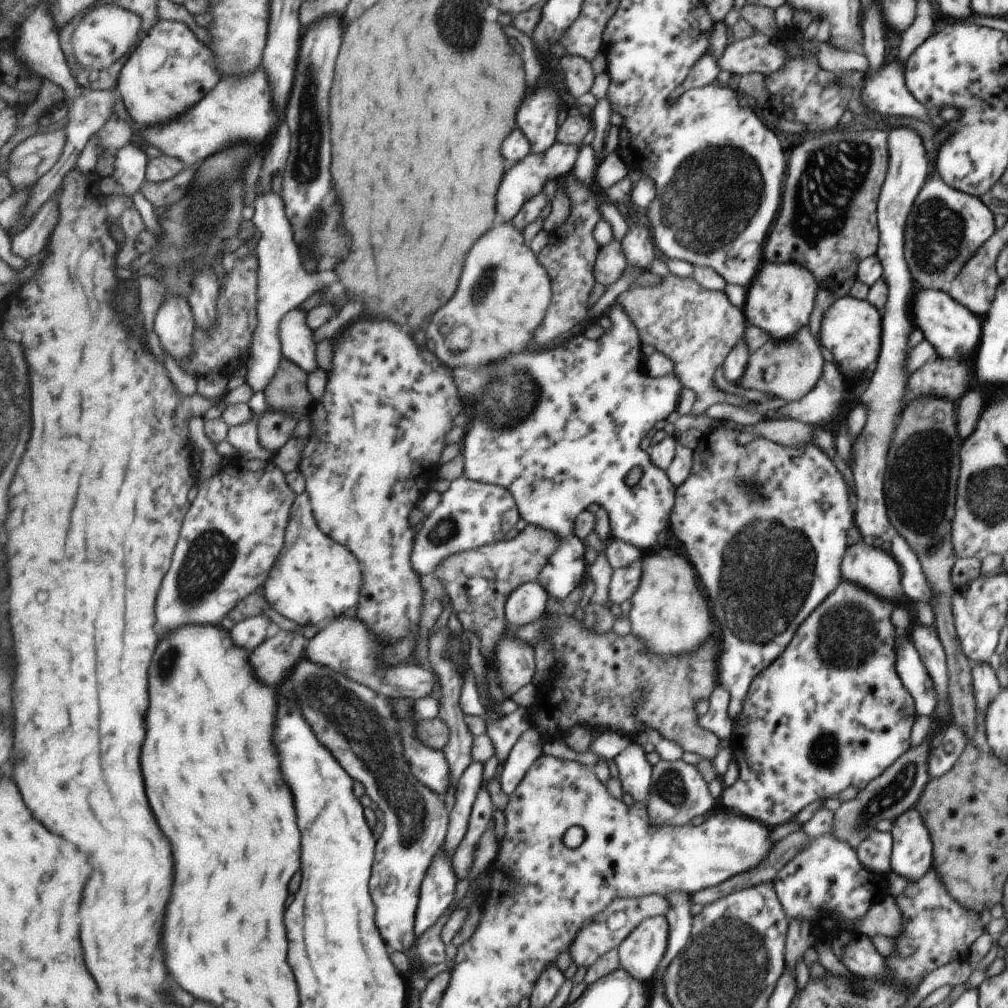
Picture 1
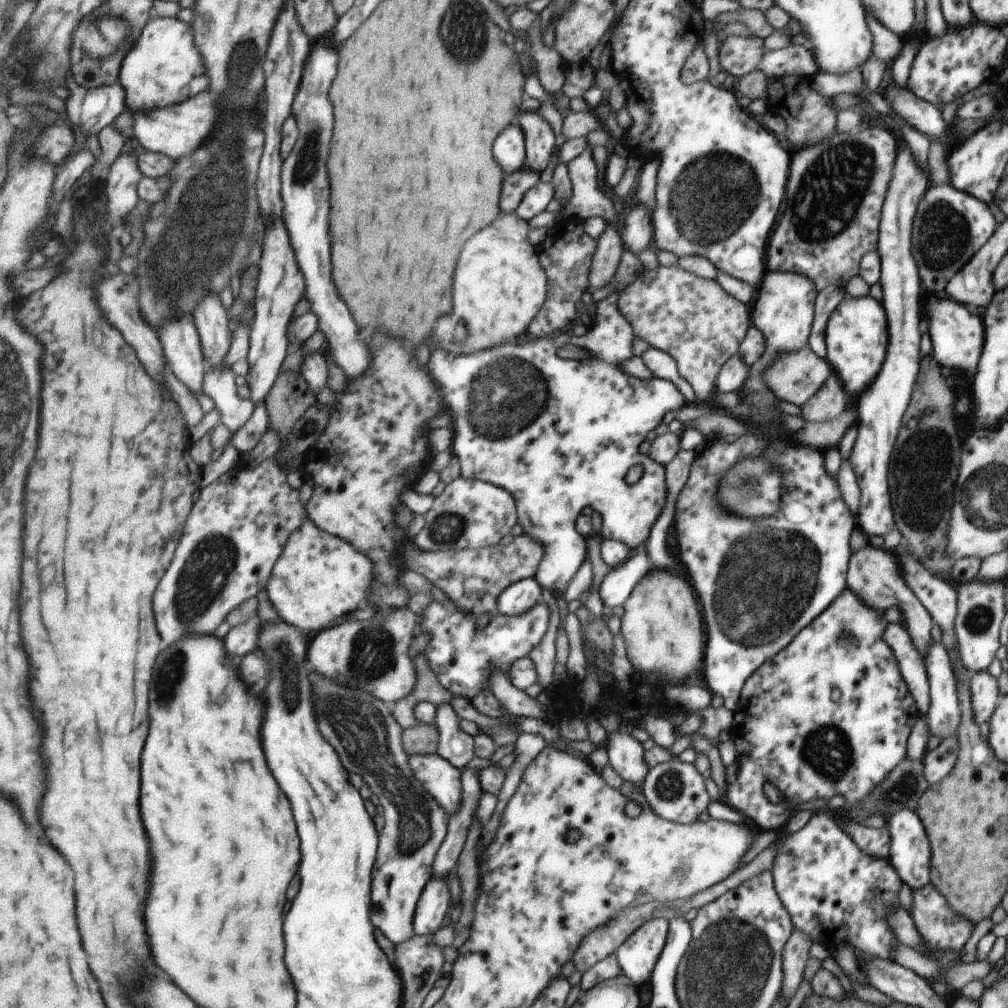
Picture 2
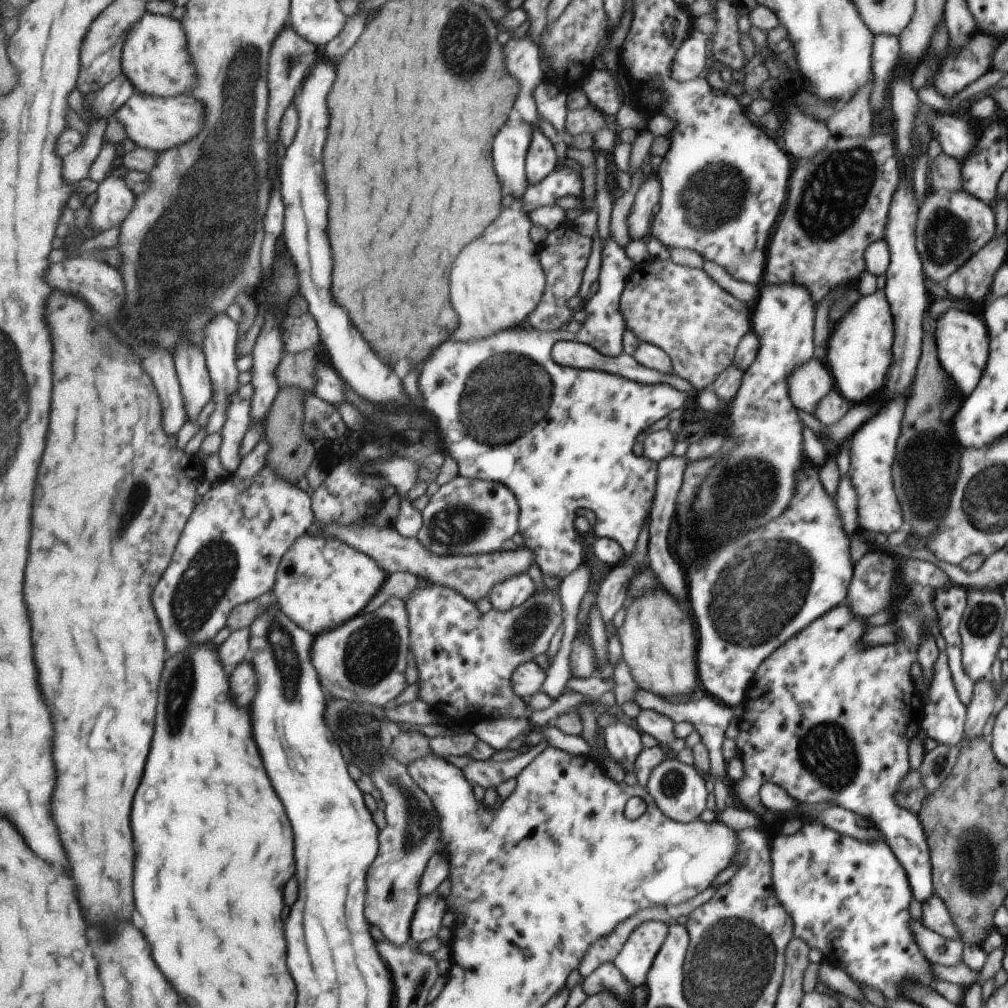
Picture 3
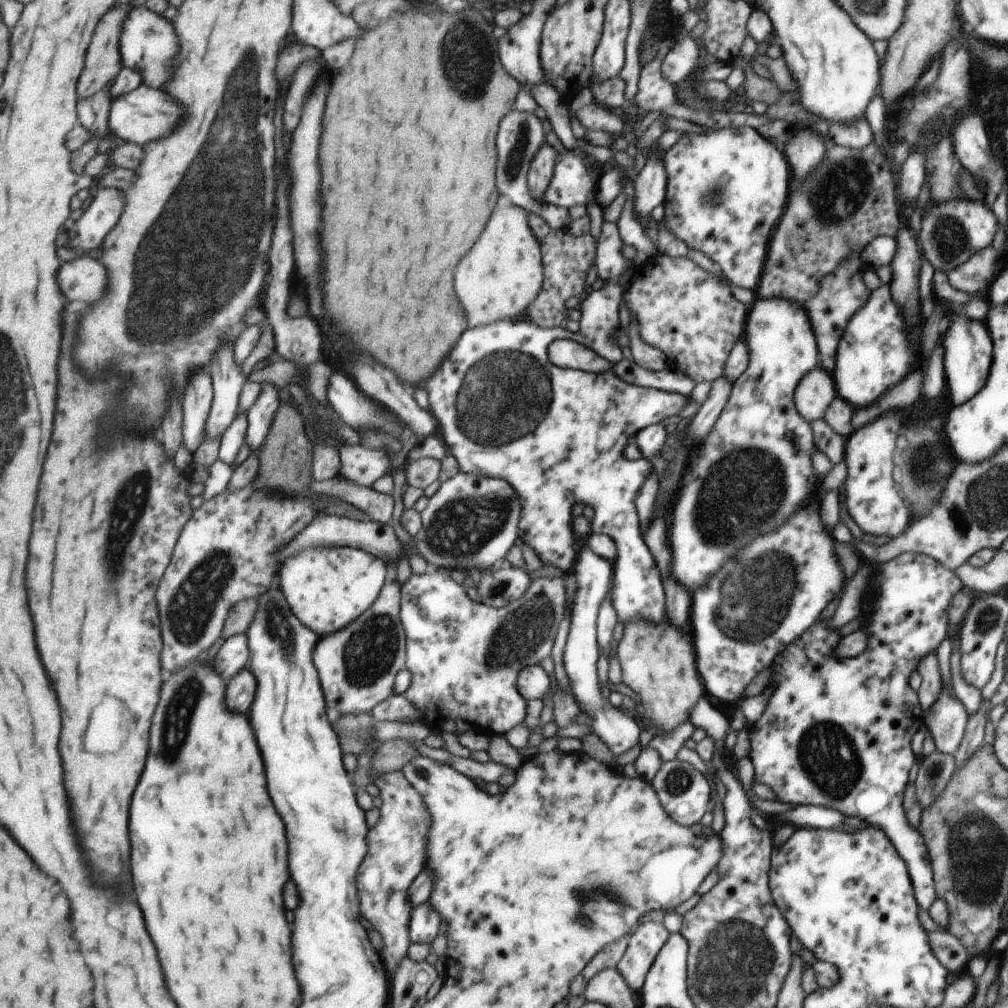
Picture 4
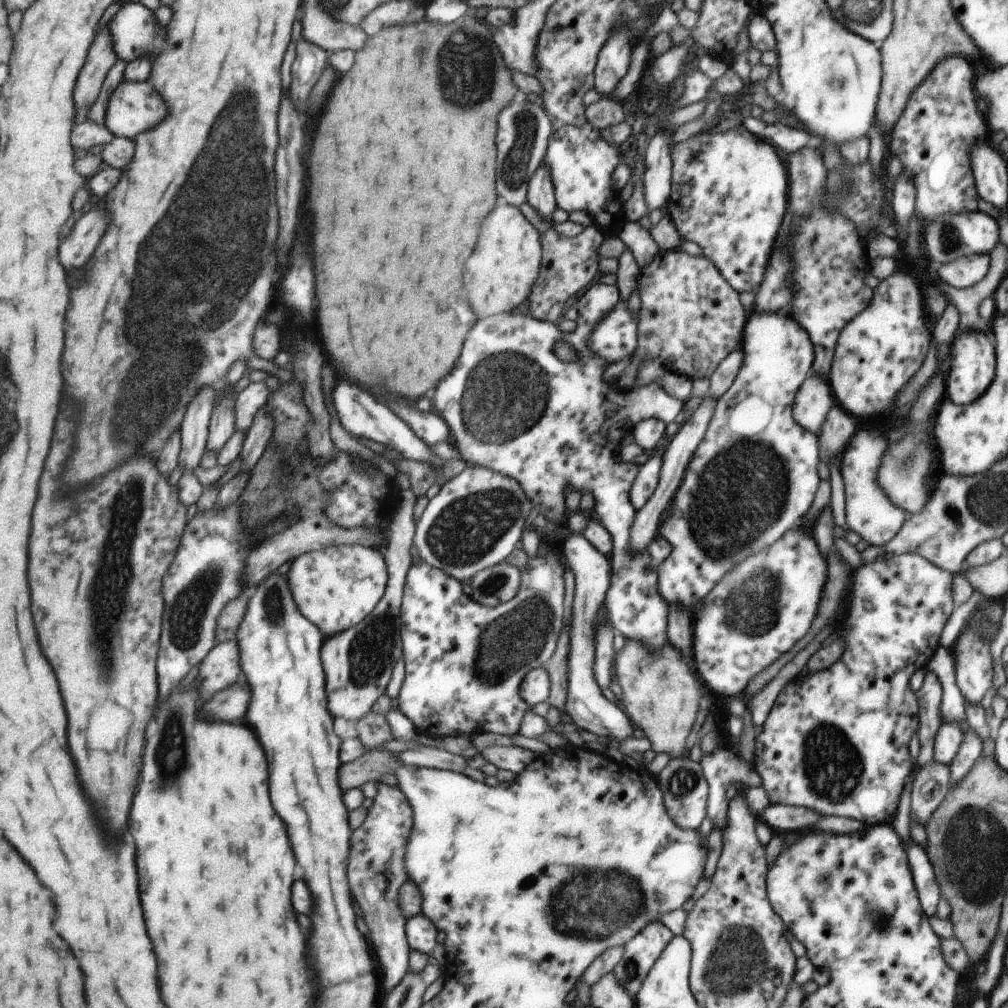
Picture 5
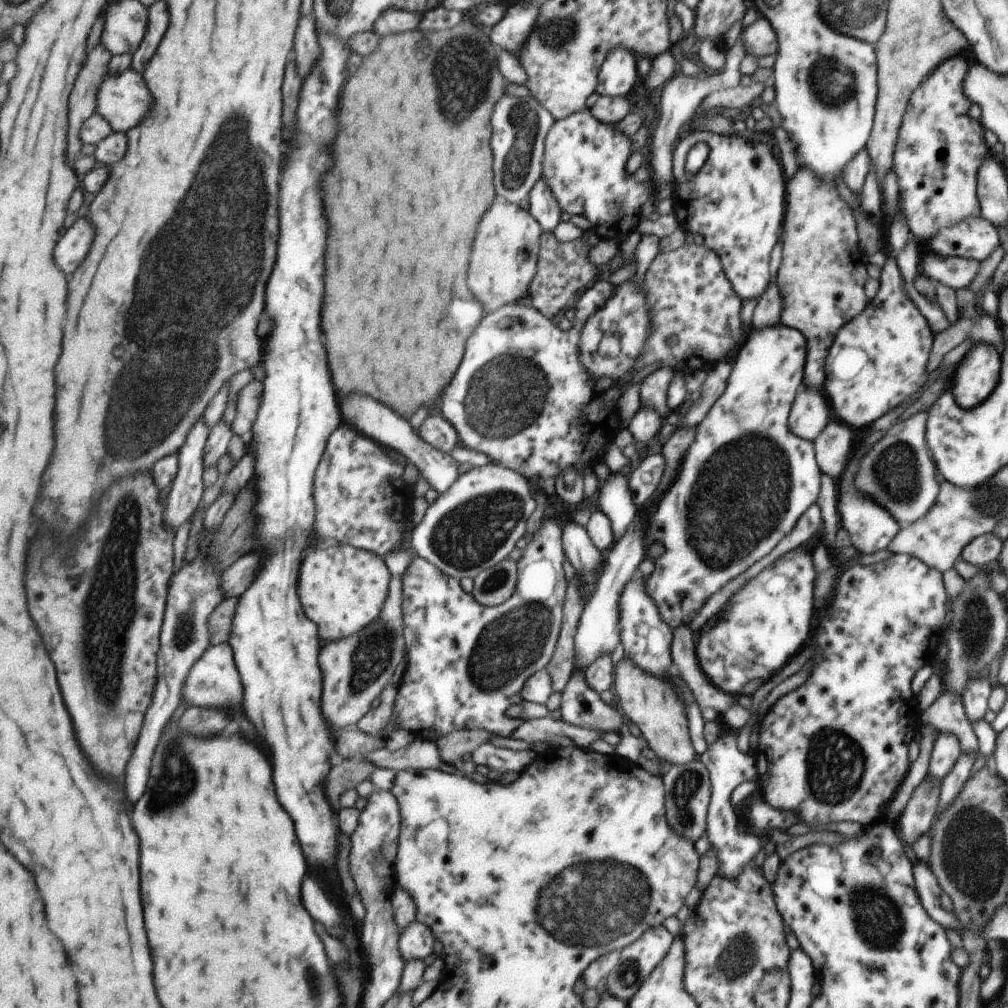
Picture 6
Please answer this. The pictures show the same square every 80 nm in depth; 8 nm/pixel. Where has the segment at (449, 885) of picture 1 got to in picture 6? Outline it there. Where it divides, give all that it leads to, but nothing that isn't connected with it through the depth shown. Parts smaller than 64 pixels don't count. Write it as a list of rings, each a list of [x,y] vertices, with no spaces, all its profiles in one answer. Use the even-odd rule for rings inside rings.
[[[415,920],[402,932],[400,951],[406,961],[429,958],[435,950],[435,934],[427,923]]]

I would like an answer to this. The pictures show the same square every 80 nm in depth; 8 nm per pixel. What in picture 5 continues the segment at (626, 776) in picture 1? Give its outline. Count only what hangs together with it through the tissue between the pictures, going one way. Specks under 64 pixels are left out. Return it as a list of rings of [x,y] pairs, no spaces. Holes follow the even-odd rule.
[[[572,533],[565,538],[565,542],[561,544],[561,550],[565,564],[575,576],[575,595],[568,656],[569,694],[566,704],[567,714],[571,716],[578,728],[597,734],[601,738],[607,738],[605,754],[609,758],[619,761],[623,756],[619,754],[618,747],[625,739],[632,736],[633,726],[628,716],[617,708],[615,703],[611,703],[603,697],[602,689],[596,683],[593,672],[594,640],[592,637],[594,636],[594,623],[596,622],[596,614],[604,604],[604,598],[610,583],[610,561],[608,557],[597,552],[597,549],[587,542],[587,537],[581,533]]]

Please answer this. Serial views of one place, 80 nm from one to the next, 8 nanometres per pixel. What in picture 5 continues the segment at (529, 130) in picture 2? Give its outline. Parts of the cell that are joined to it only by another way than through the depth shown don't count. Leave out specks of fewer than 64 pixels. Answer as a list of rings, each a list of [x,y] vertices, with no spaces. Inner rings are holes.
[[[543,162],[528,182],[528,204],[539,216],[553,225],[552,216],[559,213],[554,180],[548,164]]]

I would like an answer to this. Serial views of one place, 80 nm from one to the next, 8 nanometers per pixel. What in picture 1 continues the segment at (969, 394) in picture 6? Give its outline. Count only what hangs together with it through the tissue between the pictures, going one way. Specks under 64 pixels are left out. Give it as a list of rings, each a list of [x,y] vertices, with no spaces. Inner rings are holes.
[[[915,286],[915,298],[913,298],[911,312],[913,312],[915,326],[921,330],[925,340],[931,342],[931,346],[935,348],[939,356],[955,358],[955,356],[969,356],[971,352],[975,352],[981,324],[977,317],[971,314],[970,309],[954,301],[947,293],[921,288],[917,292],[917,286]]]

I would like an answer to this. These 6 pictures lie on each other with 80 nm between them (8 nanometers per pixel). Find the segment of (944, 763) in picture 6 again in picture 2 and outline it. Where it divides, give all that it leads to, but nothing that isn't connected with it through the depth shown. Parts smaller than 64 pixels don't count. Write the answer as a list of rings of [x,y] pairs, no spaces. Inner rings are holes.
[[[941,641],[928,642],[922,656],[929,689],[929,708],[925,714],[929,736],[955,736],[960,721],[956,684],[949,656]]]

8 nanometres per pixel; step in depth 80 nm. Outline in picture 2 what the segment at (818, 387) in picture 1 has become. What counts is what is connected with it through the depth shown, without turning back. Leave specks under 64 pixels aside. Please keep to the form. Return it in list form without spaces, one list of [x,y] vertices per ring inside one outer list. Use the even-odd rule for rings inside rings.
[[[831,376],[831,380],[826,380],[823,386],[827,386],[827,388],[823,388],[823,392],[815,392],[815,395],[800,407],[802,419],[835,418],[837,414],[841,414],[845,410],[847,396],[845,396],[839,380],[835,376]]]

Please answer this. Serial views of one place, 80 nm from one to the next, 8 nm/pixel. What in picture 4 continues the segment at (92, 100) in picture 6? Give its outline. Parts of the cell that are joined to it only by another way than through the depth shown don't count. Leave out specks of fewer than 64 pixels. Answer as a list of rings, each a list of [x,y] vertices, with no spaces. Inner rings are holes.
[[[132,3],[121,5],[120,7],[113,7],[102,18],[98,27],[95,29],[94,38],[91,41],[91,52],[87,52],[86,67],[83,70],[83,76],[79,80],[78,98],[89,98],[94,94],[101,92],[107,85],[117,78],[117,75],[125,68],[122,65],[122,56],[120,53],[120,40],[125,26],[125,20],[129,18],[131,10],[135,6]]]

